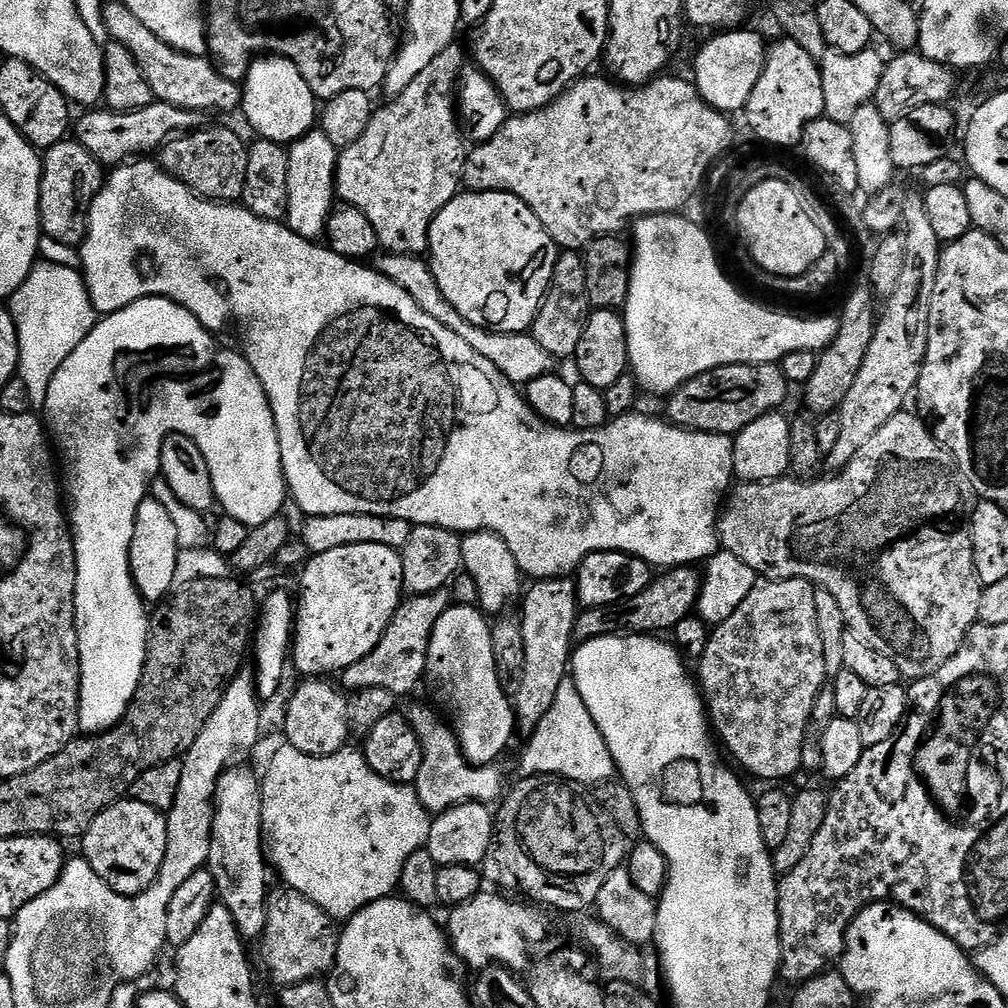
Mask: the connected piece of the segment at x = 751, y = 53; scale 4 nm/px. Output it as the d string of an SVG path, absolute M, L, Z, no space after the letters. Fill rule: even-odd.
M740 34L713 35L716 37L696 56L695 86L706 103L725 114L739 113L748 105L754 86L758 86L766 55L762 37L736 35Z

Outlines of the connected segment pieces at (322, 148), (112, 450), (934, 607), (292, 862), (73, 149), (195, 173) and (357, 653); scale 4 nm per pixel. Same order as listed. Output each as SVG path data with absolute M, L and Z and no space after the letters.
M319 130L307 132L300 140L295 140L288 148L290 162L290 198L288 199L288 215L286 223L294 234L313 242L319 241L328 230L328 216L331 214L336 194L336 157L338 149L326 134Z
M151 296L146 298L139 304L131 304L123 312L111 313L110 318L104 318L97 323L96 327L92 329L92 333L83 340L78 346L78 350L74 350L72 359L65 362L64 367L58 370L58 374L54 378L54 382L50 382L50 390L48 391L48 402L46 405L46 413L48 412L48 420L46 416L46 428L49 433L54 434L54 440L64 447L64 460L68 463L68 468L73 472L76 477L72 480L72 504L70 500L70 527L72 535L74 537L74 543L76 545L76 630L80 634L80 728L87 730L92 734L99 734L107 729L116 727L121 720L128 714L128 706L132 703L132 699L136 697L136 686L138 681L142 678L145 668L145 660L148 657L148 638L151 632L151 617L149 609L146 610L147 603L145 602L140 591L137 590L134 578L130 575L130 569L128 566L128 541L134 534L134 518L136 517L136 506L147 499L150 485L154 474L159 473L160 470L160 442L171 433L177 432L182 434L186 438L190 438L194 443L200 445L202 454L206 458L206 462L210 466L210 478L216 484L216 499L219 507L224 507L223 511L227 515L238 518L243 524L247 524L249 528L257 528L262 526L264 520L269 520L273 514L279 513L280 509L280 488L282 492L282 469L280 467L280 443L278 442L278 434L274 431L274 421L272 418L272 407L268 405L267 399L264 395L264 388L261 384L256 382L256 375L254 370L249 368L248 361L243 359L239 351L236 352L224 352L224 348L220 344L216 344L217 337L210 334L209 329L202 328L197 320L193 318L189 312L185 312L181 304L174 304L164 299L163 296Z
M905 410L890 418L890 422L886 422L886 426L882 426L882 430L874 434L874 438L868 439L866 446L862 446L862 450L858 450L858 454L854 454L854 458L850 458L850 462L840 472L807 482L781 478L749 484L737 483L727 493L726 503L718 517L720 548L734 554L734 558L742 558L742 562L746 562L746 566L750 566L757 577L766 580L808 580L816 588L824 588L834 594L848 623L848 631L862 638L862 642L874 646L874 650L886 654L886 658L891 658L894 666L898 666L901 677L911 682L934 674L934 670L950 662L950 658L954 658L954 654L958 654L958 650L964 645L969 630L978 623L978 602L982 602L982 585L974 566L971 525L977 503L976 491L962 474L951 452L932 437L931 427L919 415Z
M281 746L272 756L272 765L269 766L268 773L262 776L260 793L262 794L262 822L264 823L262 832L270 845L270 860L275 871L276 868L280 871L280 876L284 879L281 881L287 887L298 890L298 894L310 898L310 902L317 904L326 915L331 916L336 922L346 922L354 914L358 914L358 910L370 906L370 902L378 902L386 896L393 895L400 887L402 868L409 861L410 854L421 851L428 843L433 817L422 806L415 787L407 784L395 784L374 774L374 770L370 770L370 766L366 762L363 751L356 749L355 752L352 746L345 746L342 751L329 756L307 756L302 754L302 750Z
M75 138L59 140L50 146L42 156L42 178L40 179L40 230L41 233L58 242L66 242L66 246L79 248L88 233L88 211L92 209L94 198L102 190L106 179L105 169L93 158L90 150L86 150Z
M201 126L194 132L177 134L159 149L158 163L195 196L217 202L240 202L246 190L246 162L249 145L232 128Z
M382 544L340 546L326 553L313 555L303 565L298 607L294 612L294 639L290 660L304 678L328 678L331 672L343 673L378 646L382 634L390 626L397 608L402 603L404 579L400 552Z

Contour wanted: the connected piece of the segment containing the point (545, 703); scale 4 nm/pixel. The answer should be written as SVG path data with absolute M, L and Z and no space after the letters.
M557 578L555 580L537 580L533 588L523 593L522 605L524 613L518 616L522 626L522 642L526 642L526 674L522 674L522 690L514 697L514 711L518 721L519 731L524 734L532 733L546 718L550 706L554 706L554 698L558 694L558 686L569 679L570 665L574 651L574 626L578 615L576 599L576 582L572 578Z

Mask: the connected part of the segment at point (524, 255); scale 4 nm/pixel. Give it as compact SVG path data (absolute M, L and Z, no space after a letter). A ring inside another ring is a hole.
M464 190L456 195L453 200L446 202L446 206L442 206L442 210L434 218L434 222L428 231L427 255L430 257L434 278L442 290L446 302L450 302L450 306L454 306L454 310L458 310L458 314L462 314L462 318L466 318L471 324L479 328L488 328L491 332L528 332L534 318L540 313L540 305L544 303L544 295L548 293L548 288L552 284L558 246L550 238L546 226L542 226L542 222L538 222L534 210L530 210L530 206L526 206L526 202L522 202L514 194Z

